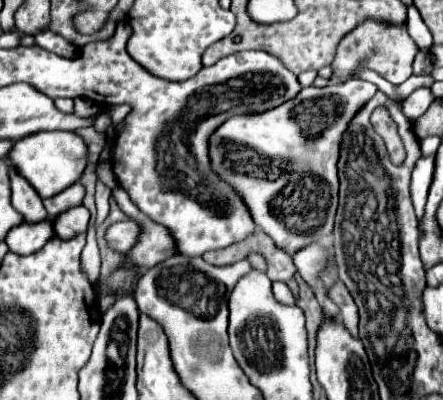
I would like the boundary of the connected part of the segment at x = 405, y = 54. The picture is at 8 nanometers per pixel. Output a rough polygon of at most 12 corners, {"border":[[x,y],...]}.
{"border":[[365,21],[337,47],[329,83],[371,69],[393,85],[411,77],[407,27]]}

